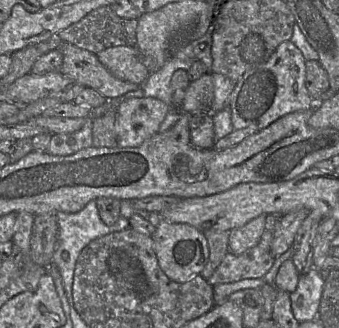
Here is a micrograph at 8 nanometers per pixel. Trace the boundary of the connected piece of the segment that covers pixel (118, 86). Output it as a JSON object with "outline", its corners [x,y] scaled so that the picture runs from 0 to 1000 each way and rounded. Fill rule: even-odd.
{"outline":[[[183,128],[186,168],[177,216],[248,265],[265,265],[324,308],[348,308],[366,287],[404,274],[410,259],[339,235],[286,177],[286,168],[212,131]]]}

